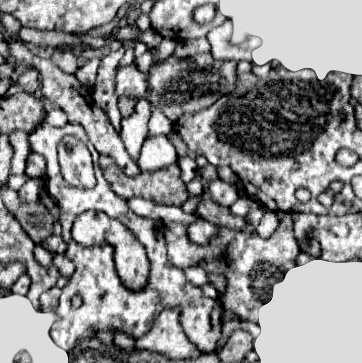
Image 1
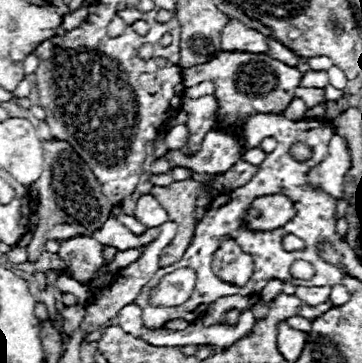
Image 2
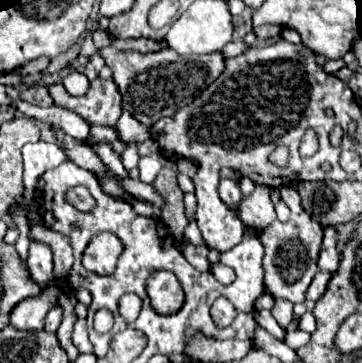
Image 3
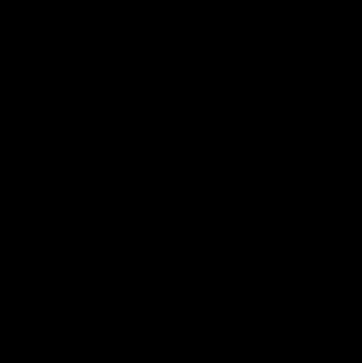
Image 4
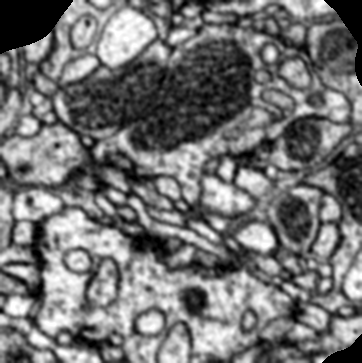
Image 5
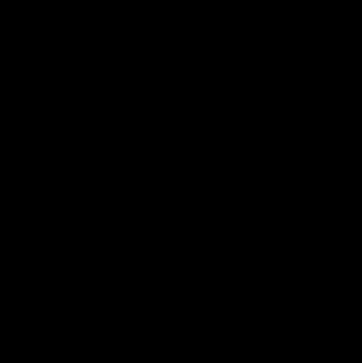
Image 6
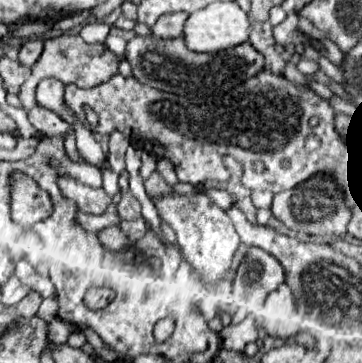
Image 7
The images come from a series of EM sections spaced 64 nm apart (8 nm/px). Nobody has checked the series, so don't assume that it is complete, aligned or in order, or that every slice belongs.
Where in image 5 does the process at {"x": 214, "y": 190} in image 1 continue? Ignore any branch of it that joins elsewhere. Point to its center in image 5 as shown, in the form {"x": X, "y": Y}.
{"x": 226, "y": 199}

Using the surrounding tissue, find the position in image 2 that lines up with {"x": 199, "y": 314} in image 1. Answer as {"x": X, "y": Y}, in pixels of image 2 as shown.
{"x": 297, "y": 144}

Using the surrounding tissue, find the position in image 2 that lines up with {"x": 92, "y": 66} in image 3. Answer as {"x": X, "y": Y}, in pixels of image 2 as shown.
{"x": 47, "y": 263}

